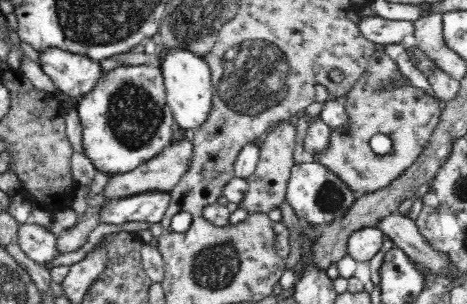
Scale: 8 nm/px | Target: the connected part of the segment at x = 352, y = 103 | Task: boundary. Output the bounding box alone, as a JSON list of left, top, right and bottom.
[316,52,444,195]

